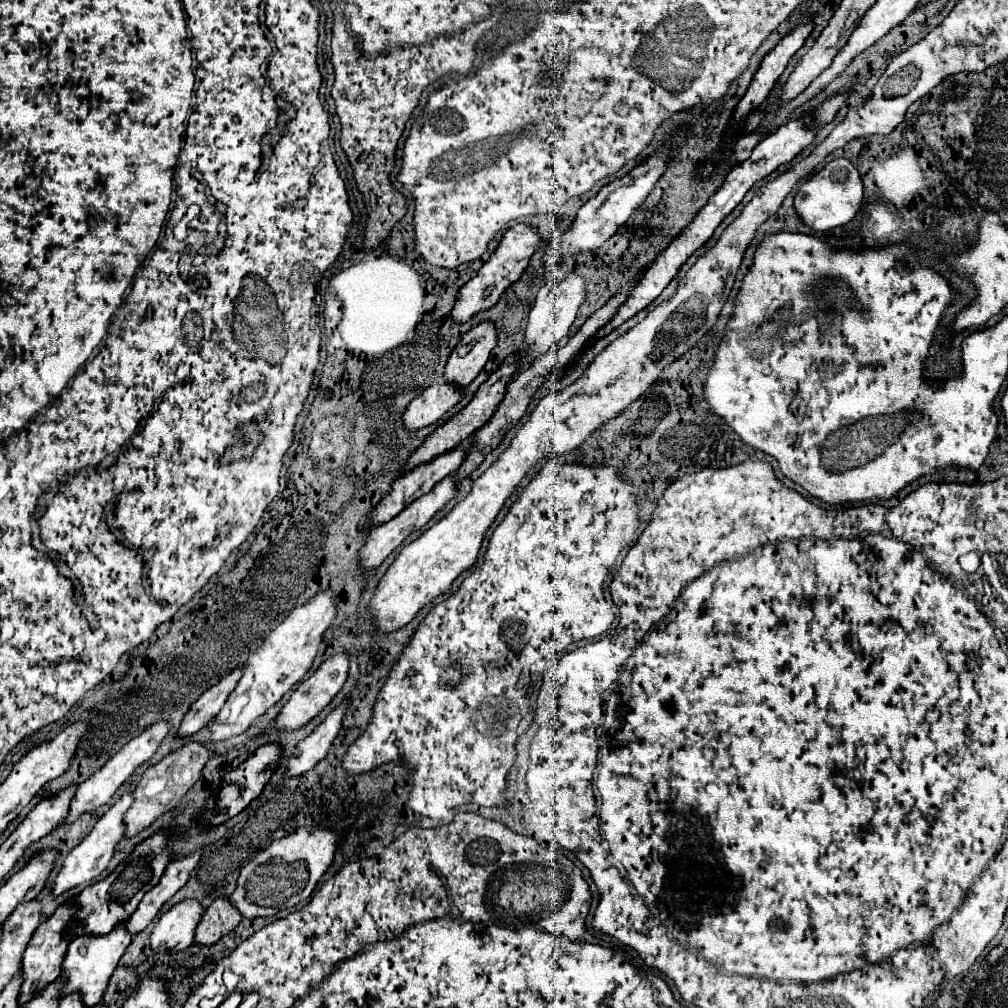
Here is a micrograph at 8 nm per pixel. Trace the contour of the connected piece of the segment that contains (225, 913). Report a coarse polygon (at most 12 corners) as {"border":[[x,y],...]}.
{"border":[[228,897],[210,903],[196,929],[196,943],[228,935],[242,913]]}

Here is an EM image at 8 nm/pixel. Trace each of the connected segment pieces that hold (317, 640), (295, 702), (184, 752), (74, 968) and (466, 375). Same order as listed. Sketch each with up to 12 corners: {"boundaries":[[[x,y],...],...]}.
{"boundaries":[[[332,587],[296,607],[248,657],[212,725],[246,731],[312,667],[338,613]],[[338,651],[304,679],[276,717],[294,731],[316,717],[348,679]],[[190,741],[144,771],[126,837],[176,807],[210,753]],[[128,921],[106,935],[74,937],[62,963],[62,995],[100,1001],[132,941]],[[472,327],[452,351],[444,379],[466,387],[484,369],[498,333]]]}

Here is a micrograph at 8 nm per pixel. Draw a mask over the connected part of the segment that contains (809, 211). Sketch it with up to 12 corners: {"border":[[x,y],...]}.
{"border":[[834,159],[794,197],[814,231],[848,223],[862,203],[862,177]]}

